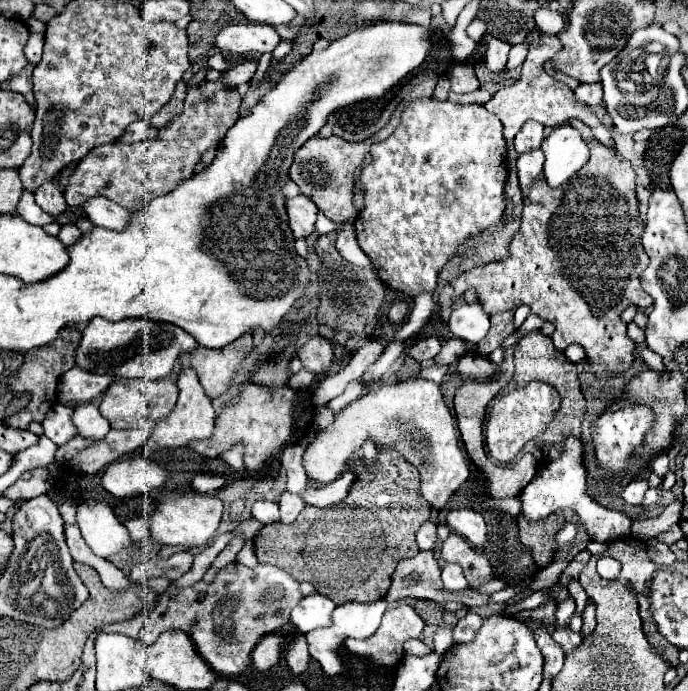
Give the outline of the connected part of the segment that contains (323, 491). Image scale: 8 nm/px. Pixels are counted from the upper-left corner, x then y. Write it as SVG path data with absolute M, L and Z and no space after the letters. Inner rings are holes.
M346 472L338 480L326 484L326 486L308 482L308 488L302 494L302 498L306 504L310 504L314 508L330 508L334 504L340 504L346 498L346 492L350 490L350 484L354 482L354 478L356 478L354 472Z

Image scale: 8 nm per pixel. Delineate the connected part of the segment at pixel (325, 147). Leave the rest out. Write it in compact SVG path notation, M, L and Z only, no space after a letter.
M312 136L294 156L294 162L290 166L290 178L298 184L300 192L316 202L320 212L334 220L344 222L358 214L354 208L354 184L356 184L356 172L360 170L368 150L372 146L372 138L362 142L346 142L338 136Z

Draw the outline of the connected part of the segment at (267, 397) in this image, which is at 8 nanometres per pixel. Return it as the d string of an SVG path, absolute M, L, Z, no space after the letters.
M244 384L240 396L236 396L224 412L216 420L216 430L212 438L192 442L190 448L198 454L204 454L208 458L216 458L232 444L244 444L244 466L248 470L262 470L264 464L278 456L280 448L286 444L286 440L292 434L292 422L294 422L294 406L296 406L296 390L290 386L282 388L270 388L270 386L258 386L258 384Z

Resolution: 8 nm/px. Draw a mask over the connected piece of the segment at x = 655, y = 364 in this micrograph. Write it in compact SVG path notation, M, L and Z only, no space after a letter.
M642 348L642 360L652 368L652 370L656 370L656 372L664 372L666 368L664 368L664 364L662 364L662 358L656 354L656 352L652 352L650 348Z

